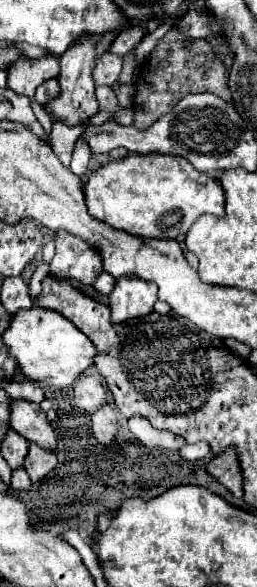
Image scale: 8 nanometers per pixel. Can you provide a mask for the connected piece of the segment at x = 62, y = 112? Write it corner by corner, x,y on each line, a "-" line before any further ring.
109,31
105,35
79,35
75,43
65,51
63,57
59,57
61,63
61,73
59,73
59,85
61,85
61,95
51,103
49,115
55,115
55,121
63,121
67,125
77,125
77,123
87,123
95,113
97,113
97,99
95,99
95,83
91,79
91,71
95,65
95,55
101,55
107,51
117,37
115,31

